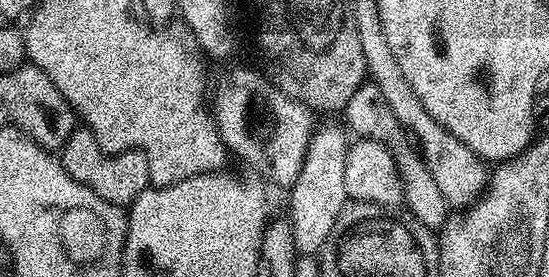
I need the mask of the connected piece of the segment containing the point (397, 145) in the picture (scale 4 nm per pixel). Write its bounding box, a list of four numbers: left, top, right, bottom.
[343,82,451,230]

